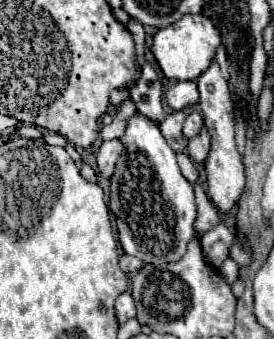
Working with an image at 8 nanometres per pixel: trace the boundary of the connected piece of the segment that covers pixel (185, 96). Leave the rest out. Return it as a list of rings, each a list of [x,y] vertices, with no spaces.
[[[182,80],[166,90],[166,100],[172,110],[184,110],[198,104],[198,84],[196,80]]]

